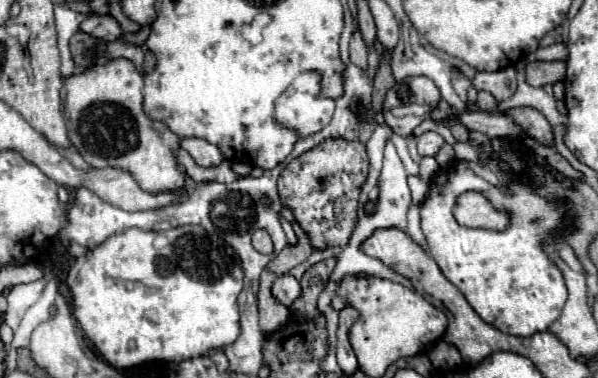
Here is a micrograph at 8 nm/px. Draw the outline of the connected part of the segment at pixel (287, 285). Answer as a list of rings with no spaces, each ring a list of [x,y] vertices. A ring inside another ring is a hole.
[[[281,275],[273,281],[273,287],[271,287],[271,293],[275,297],[277,303],[289,307],[299,295],[301,295],[301,285],[295,277],[291,275]]]

